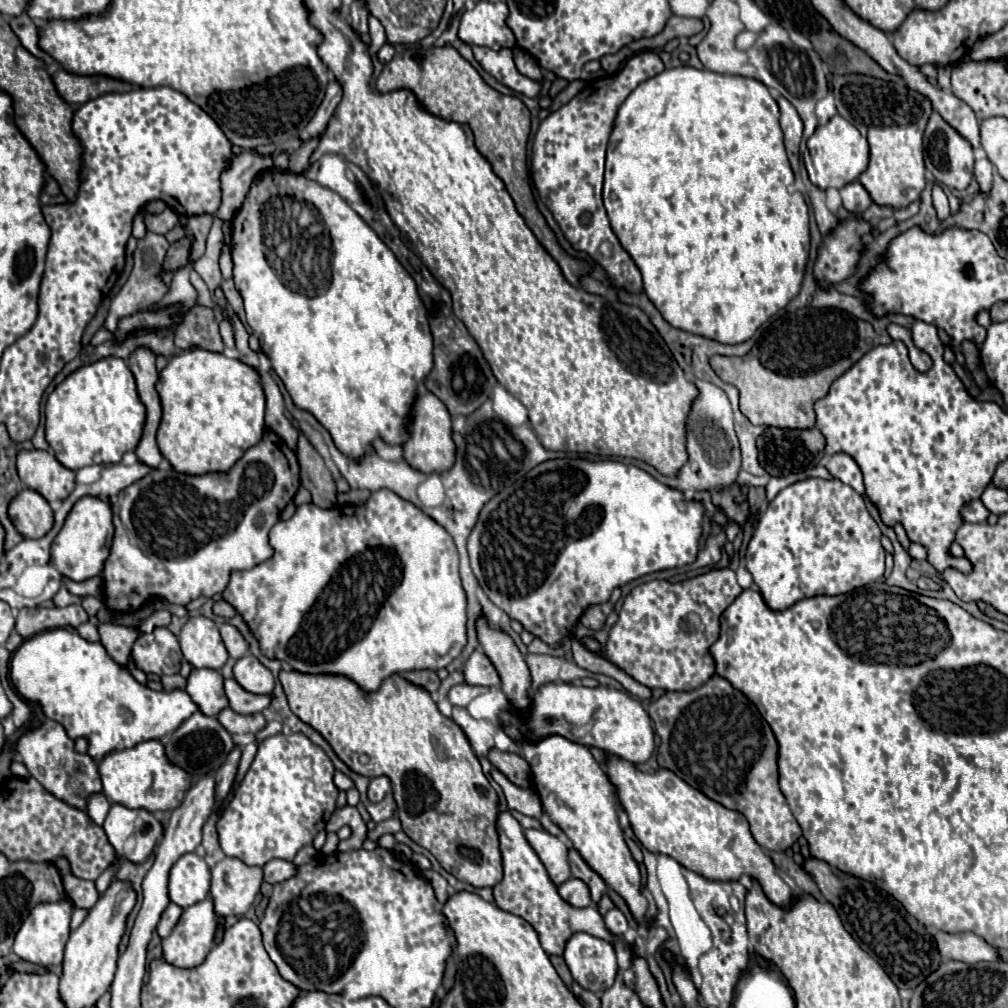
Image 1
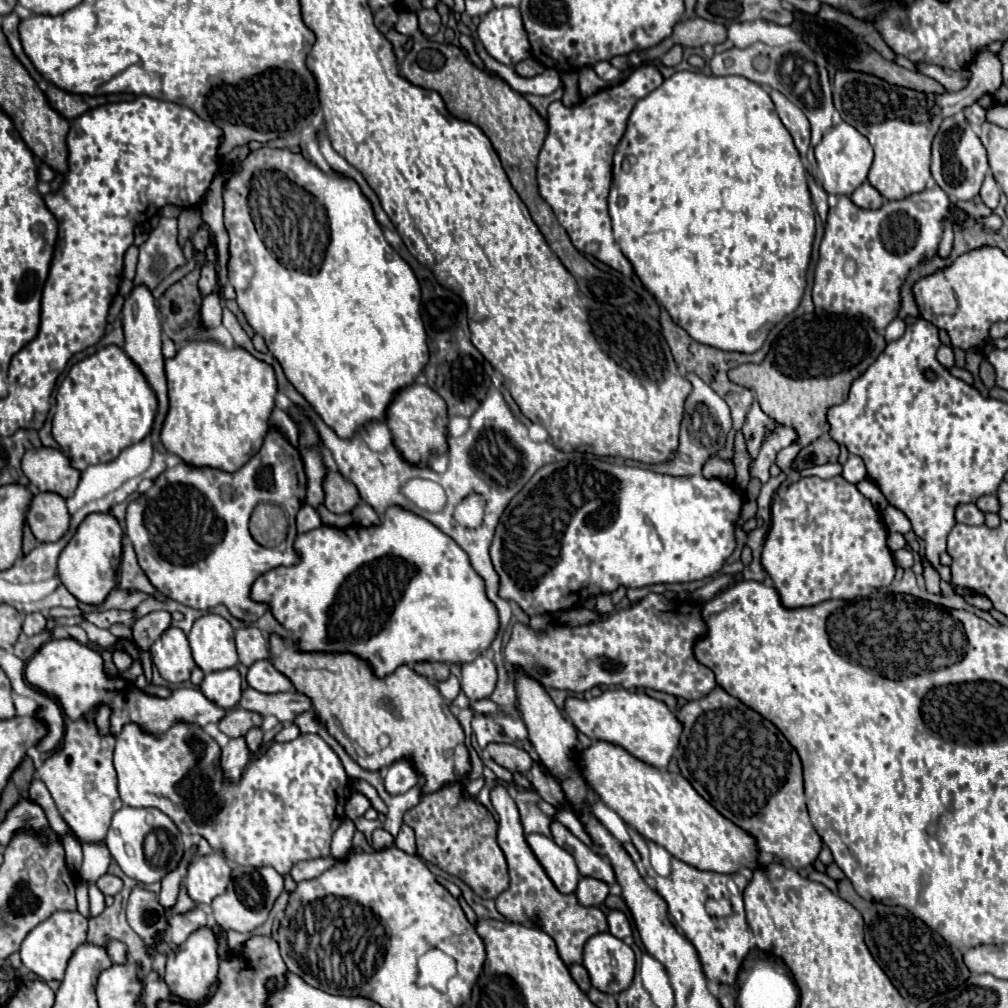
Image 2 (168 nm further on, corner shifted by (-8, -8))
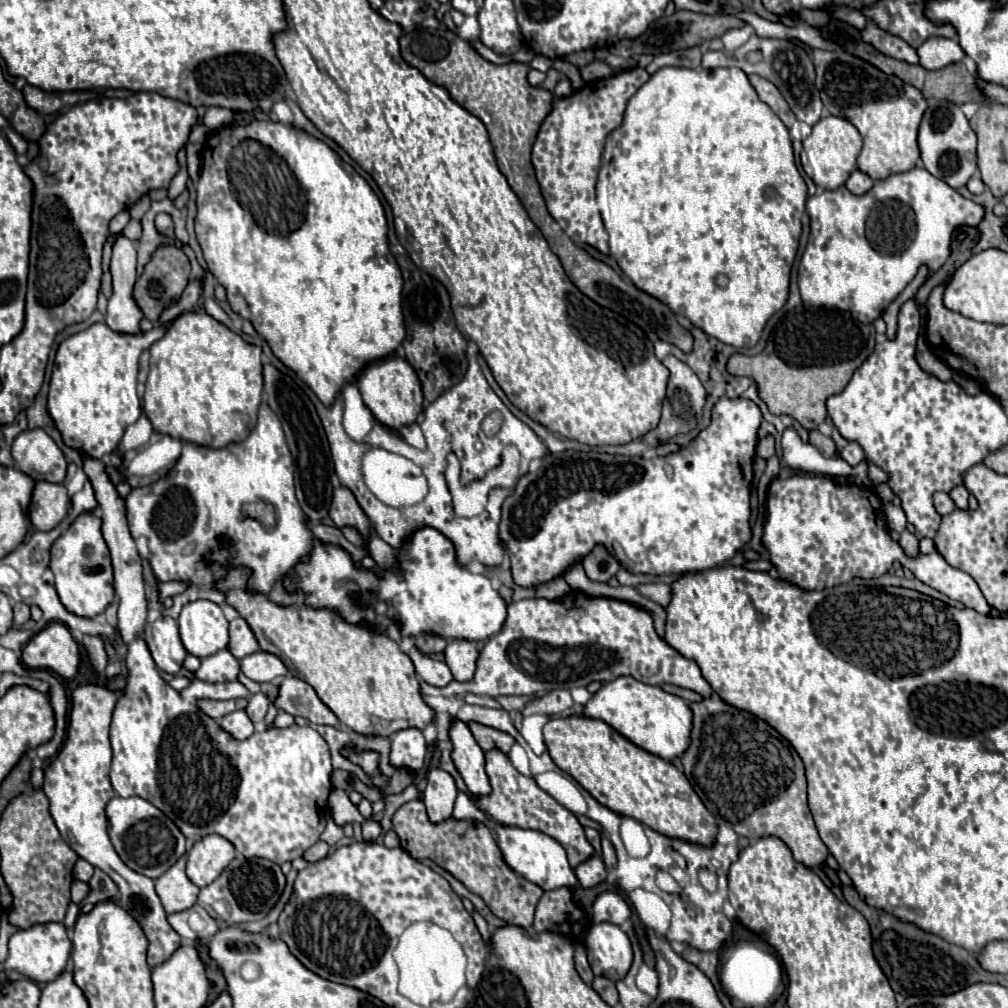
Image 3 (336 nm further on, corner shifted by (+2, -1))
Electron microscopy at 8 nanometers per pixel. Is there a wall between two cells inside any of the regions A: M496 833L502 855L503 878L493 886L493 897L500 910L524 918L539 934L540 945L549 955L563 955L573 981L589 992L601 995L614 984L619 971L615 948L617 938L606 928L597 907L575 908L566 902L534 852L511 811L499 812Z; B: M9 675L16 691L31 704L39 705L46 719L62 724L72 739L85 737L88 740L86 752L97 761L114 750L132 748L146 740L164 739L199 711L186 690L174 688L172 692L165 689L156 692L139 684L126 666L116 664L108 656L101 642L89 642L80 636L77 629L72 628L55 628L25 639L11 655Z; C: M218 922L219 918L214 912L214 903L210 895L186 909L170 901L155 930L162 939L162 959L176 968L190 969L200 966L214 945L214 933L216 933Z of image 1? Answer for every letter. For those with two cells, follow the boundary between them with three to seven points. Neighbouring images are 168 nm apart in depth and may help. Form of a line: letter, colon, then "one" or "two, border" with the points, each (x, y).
A: two, border (614, 944), (586, 931), (578, 931), (565, 943), (563, 954)
B: one
C: two, border (184, 909), (169, 934), (162, 939)

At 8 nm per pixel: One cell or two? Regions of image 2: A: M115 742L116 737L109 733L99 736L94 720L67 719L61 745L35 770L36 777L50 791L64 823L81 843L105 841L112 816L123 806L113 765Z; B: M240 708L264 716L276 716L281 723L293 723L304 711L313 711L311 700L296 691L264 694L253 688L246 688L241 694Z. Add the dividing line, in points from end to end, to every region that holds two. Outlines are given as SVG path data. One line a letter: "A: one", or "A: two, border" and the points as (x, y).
A: one
B: one

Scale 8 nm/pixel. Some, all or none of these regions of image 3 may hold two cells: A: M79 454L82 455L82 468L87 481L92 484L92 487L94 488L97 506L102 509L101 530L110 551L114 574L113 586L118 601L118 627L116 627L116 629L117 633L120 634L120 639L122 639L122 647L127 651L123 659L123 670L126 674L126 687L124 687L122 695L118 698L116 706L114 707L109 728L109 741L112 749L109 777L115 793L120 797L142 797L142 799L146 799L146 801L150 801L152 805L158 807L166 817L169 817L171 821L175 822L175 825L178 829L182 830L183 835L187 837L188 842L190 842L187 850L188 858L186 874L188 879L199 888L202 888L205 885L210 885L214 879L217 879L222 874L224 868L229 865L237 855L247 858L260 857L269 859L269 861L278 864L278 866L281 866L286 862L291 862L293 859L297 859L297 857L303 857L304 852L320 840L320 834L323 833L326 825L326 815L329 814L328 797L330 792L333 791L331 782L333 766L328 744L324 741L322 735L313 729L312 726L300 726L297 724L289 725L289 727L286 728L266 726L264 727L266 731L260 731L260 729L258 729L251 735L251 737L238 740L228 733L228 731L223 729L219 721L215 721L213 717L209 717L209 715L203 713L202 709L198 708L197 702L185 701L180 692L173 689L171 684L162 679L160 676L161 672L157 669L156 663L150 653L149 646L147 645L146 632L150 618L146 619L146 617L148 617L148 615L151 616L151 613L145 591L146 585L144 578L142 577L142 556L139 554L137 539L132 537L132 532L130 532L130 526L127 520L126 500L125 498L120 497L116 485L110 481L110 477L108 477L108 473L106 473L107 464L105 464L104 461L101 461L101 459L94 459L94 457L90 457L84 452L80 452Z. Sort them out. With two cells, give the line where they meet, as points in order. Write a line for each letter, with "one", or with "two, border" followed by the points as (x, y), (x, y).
A: two, border (190, 843), (206, 834), (216, 833), (223, 836), (238, 854)

